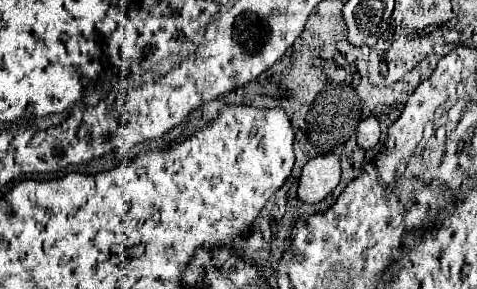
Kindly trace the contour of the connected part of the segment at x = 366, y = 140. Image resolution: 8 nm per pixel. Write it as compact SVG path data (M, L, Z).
M367 117L365 121L359 123L359 129L357 129L357 145L363 151L373 149L379 143L379 137L381 137L381 129L379 129L379 121L375 117Z

